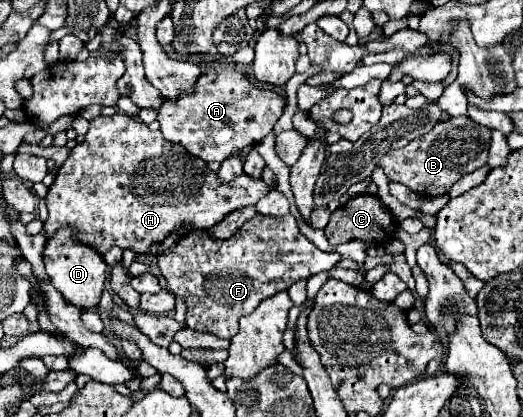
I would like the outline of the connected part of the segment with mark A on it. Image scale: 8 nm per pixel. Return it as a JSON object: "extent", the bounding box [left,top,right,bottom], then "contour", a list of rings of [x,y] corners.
{"extent":[159,70,285,162],"contour":[[[237,70],[201,74],[191,96],[181,94],[177,102],[165,102],[159,110],[161,134],[165,140],[185,146],[185,150],[205,162],[223,162],[235,150],[259,144],[283,114],[285,98],[275,90],[257,88]]]}

